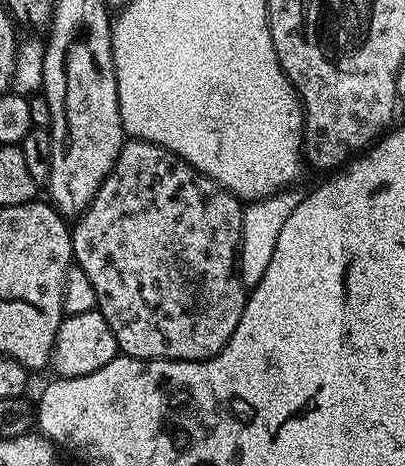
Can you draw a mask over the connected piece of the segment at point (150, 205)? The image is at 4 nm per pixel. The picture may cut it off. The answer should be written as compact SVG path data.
M128 140L120 150L118 160L108 175L100 181L96 195L90 200L88 207L81 210L71 227L72 256L75 265L86 272L90 284L94 284L96 309L110 324L110 332L114 332L117 351L129 358L169 358L175 362L205 362L213 358L224 345L234 336L234 328L238 328L238 320L242 320L246 287L237 270L240 241L242 240L242 224L245 207L241 199L231 190L207 178L184 158L179 158L173 150L167 150L153 142Z

